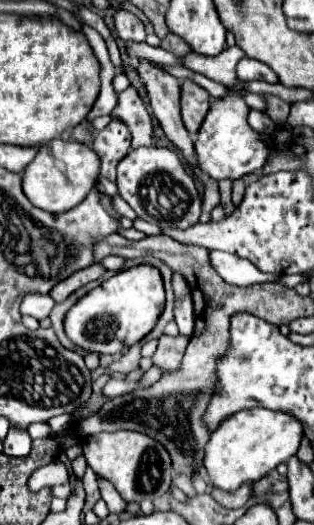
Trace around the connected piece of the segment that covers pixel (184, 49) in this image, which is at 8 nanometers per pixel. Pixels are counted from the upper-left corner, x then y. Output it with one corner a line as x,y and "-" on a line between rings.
172,32
162,40
160,46
168,52
174,52
176,56
186,56
186,54
192,52
192,48
188,48
188,44
184,44
184,40
180,40
180,36
176,36

